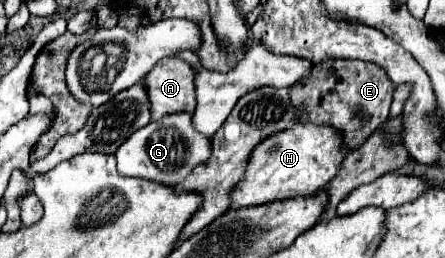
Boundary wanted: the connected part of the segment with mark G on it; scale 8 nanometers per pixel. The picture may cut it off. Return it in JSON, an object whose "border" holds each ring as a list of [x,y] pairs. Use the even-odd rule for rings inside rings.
{"border":[[[189,113],[167,115],[161,121],[149,123],[141,131],[135,131],[117,149],[115,157],[121,175],[143,177],[165,185],[179,185],[197,163],[205,163],[205,159],[209,159],[209,137],[193,131]]]}

